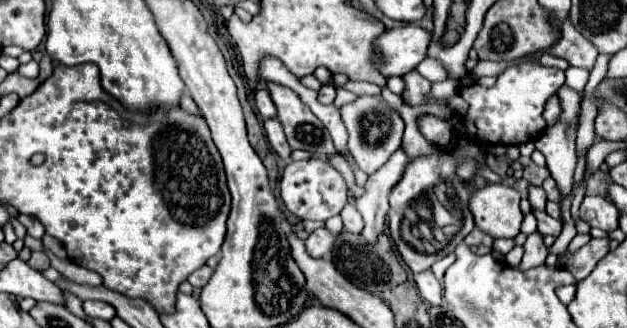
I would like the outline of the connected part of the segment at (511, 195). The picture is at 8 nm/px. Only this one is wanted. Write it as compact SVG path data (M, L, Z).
M486 184L482 190L472 192L470 210L476 226L492 238L514 238L520 232L520 224L524 218L520 212L520 194L506 184Z

